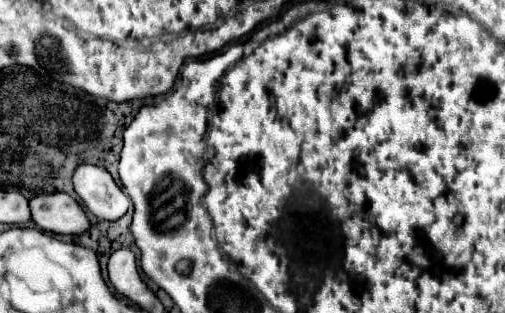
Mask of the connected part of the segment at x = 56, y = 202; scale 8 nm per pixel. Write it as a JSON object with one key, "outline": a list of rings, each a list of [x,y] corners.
{"outline":[[[65,192],[37,194],[29,200],[33,222],[53,234],[83,234],[89,220],[83,208]]]}

